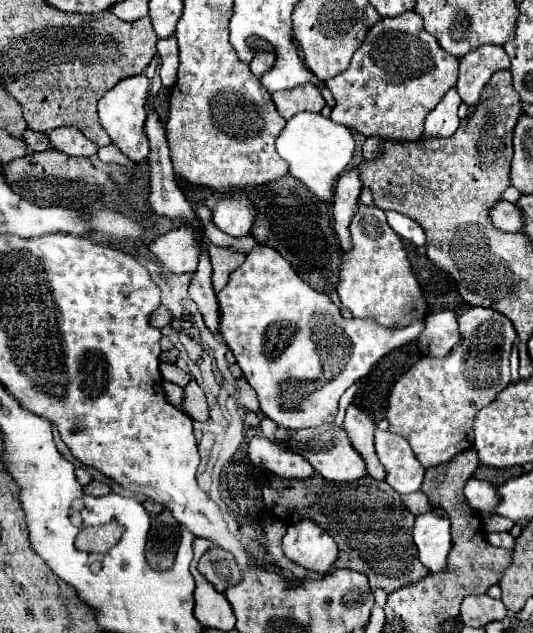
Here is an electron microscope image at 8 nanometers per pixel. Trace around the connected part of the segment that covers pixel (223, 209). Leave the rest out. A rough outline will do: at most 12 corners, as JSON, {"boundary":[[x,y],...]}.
{"boundary":[[246,193],[218,201],[212,219],[234,237],[250,233],[254,205]]}

